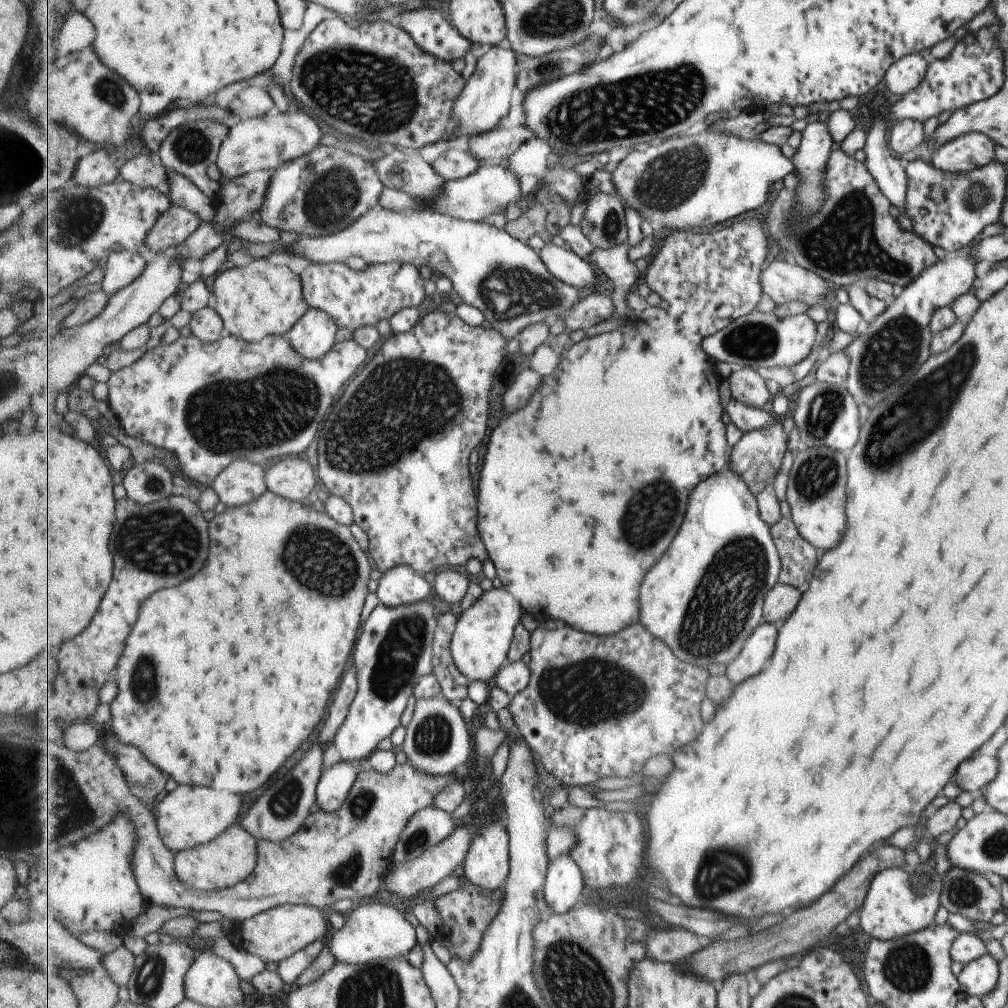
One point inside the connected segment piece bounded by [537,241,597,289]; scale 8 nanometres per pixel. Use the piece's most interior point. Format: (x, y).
(565, 265)

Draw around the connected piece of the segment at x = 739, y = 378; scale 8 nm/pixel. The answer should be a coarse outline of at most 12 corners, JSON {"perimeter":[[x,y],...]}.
{"perimeter":[[736,367],[729,380],[732,397],[761,409],[771,392],[755,368]]}

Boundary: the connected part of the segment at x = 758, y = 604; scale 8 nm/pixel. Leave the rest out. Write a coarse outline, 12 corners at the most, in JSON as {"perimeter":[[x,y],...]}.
{"perimeter":[[731,464],[645,576],[641,622],[729,665],[782,562]]}

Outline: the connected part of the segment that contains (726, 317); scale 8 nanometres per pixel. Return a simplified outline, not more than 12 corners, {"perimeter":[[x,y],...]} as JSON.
{"perimeter":[[759,218],[673,231],[644,280],[703,339],[761,300]]}

